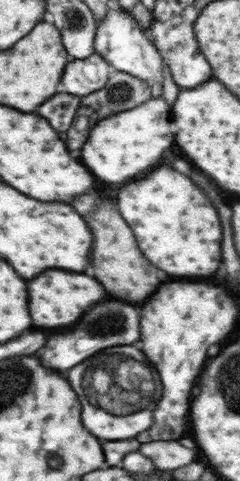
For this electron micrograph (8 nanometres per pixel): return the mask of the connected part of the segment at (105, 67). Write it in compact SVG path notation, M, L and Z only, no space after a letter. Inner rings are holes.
M95 52L83 60L71 58L69 72L65 72L61 86L71 96L85 96L99 90L111 71L111 67Z

